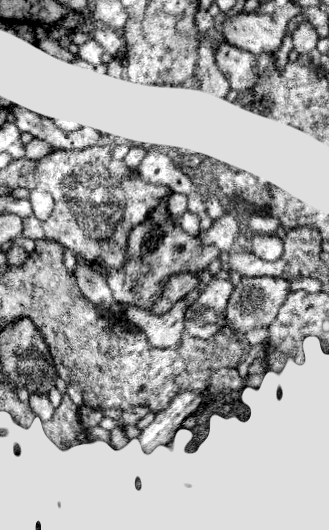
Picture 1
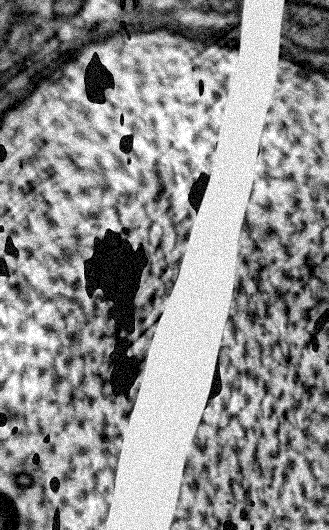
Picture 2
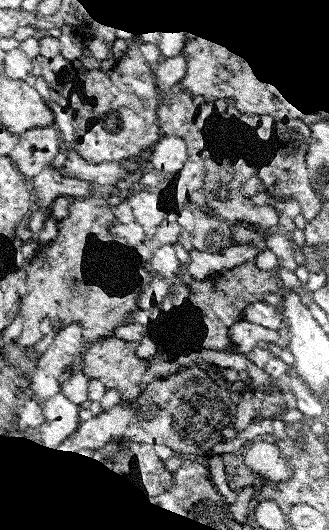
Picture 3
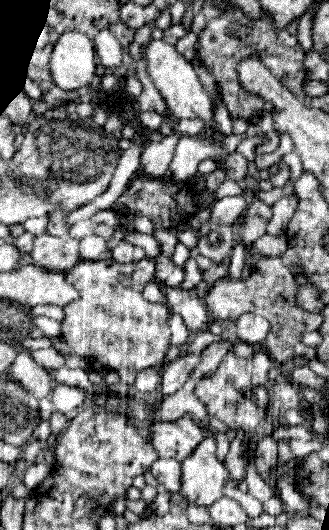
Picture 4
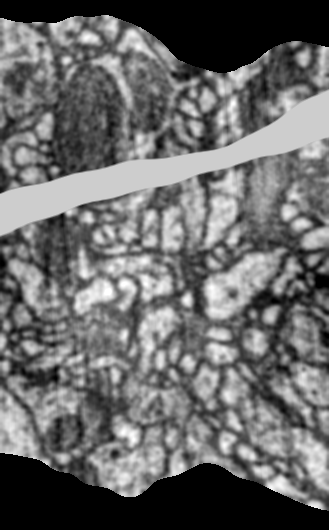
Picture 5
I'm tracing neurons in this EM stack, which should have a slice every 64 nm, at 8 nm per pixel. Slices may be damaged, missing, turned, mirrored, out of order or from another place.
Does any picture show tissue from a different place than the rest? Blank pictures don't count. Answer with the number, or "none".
2

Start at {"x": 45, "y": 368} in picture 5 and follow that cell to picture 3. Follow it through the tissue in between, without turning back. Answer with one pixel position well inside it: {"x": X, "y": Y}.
{"x": 224, "y": 192}

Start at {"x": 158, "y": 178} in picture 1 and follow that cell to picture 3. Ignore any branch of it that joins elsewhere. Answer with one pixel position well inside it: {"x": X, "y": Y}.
{"x": 48, "y": 233}

